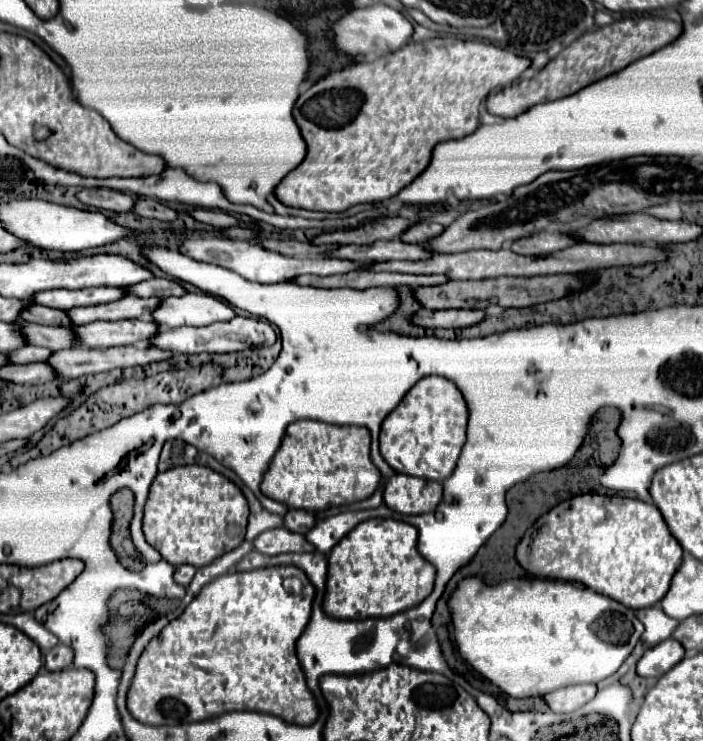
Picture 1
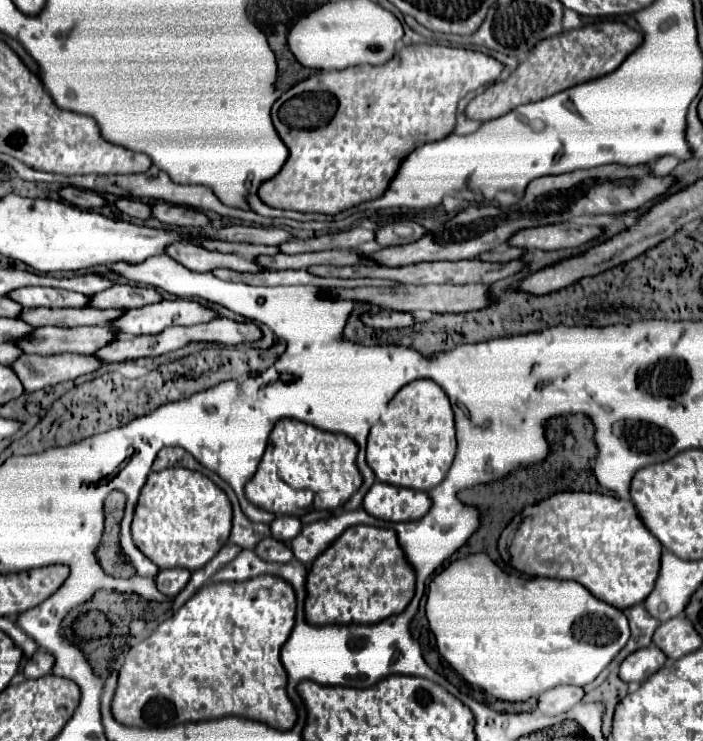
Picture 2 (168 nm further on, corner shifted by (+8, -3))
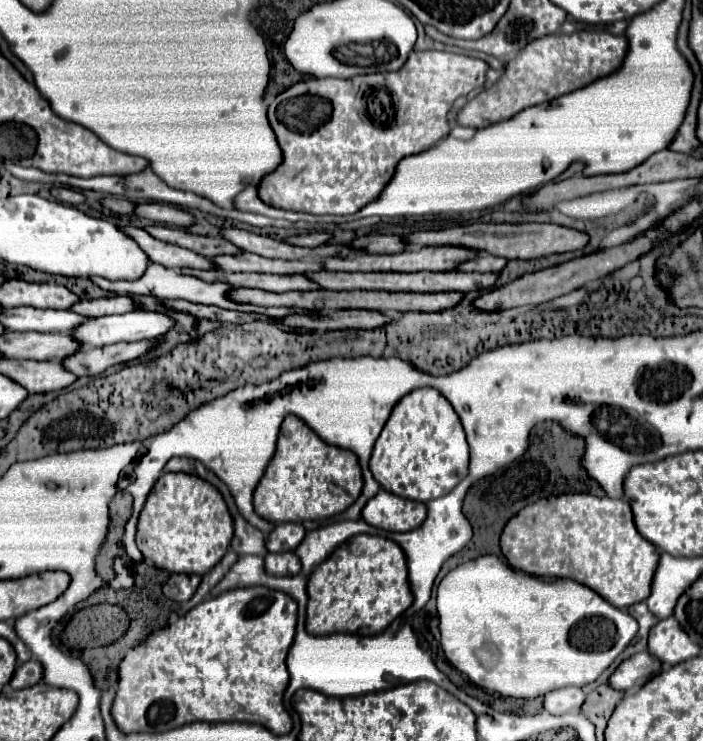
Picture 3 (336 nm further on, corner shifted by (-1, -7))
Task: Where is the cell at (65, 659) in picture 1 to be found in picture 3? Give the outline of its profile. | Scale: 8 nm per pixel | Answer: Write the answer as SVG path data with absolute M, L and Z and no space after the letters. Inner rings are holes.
M30 659L30 661L16 667L16 671L10 679L10 687L12 689L26 689L26 687L32 687L40 681L42 681L42 665L36 659Z

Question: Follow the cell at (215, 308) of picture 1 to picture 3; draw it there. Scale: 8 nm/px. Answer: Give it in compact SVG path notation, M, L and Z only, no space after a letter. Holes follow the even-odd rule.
M132 311L126 315L106 315L98 319L86 319L86 323L78 325L72 335L80 345L102 347L120 341L142 341L156 339L164 335L174 321L162 313L150 311Z

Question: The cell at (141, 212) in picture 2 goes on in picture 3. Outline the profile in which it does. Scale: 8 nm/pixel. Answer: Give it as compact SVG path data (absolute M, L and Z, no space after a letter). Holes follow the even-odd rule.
M104 197L104 199L100 199L100 203L102 203L102 207L110 209L112 213L118 213L118 215L132 215L132 211L134 211L134 203L126 201L122 197Z

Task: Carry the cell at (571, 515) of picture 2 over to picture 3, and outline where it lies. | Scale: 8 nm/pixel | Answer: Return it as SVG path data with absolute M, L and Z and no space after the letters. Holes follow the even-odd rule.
M554 495L524 507L502 529L500 549L514 569L536 577L574 579L600 593L614 607L630 607L638 601L644 601L650 595L652 577L658 567L658 551L636 531L632 509L626 499L594 495Z

